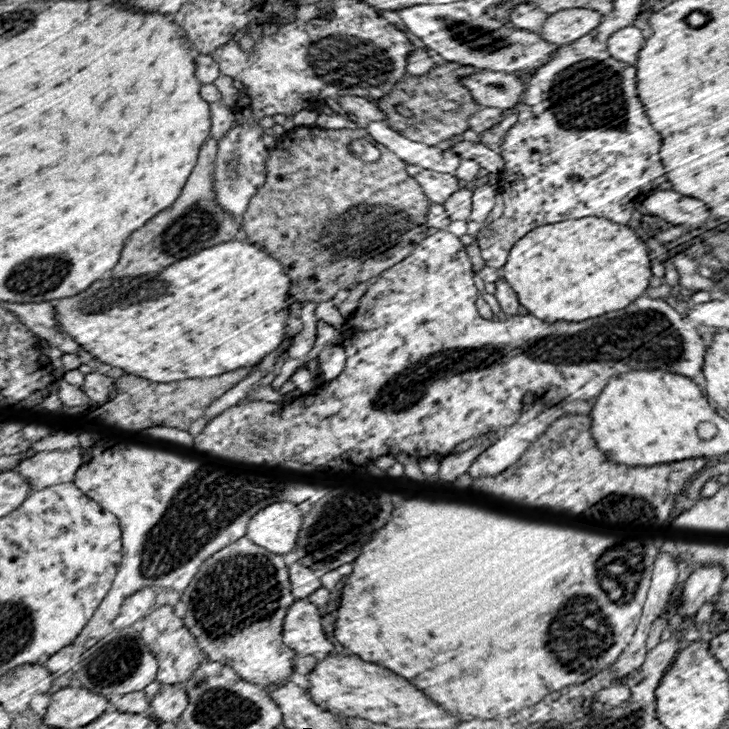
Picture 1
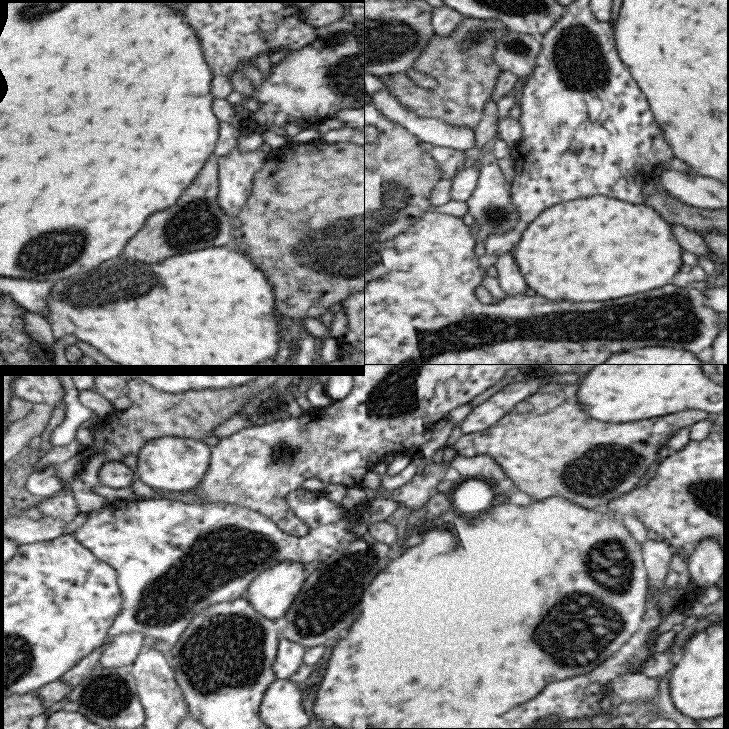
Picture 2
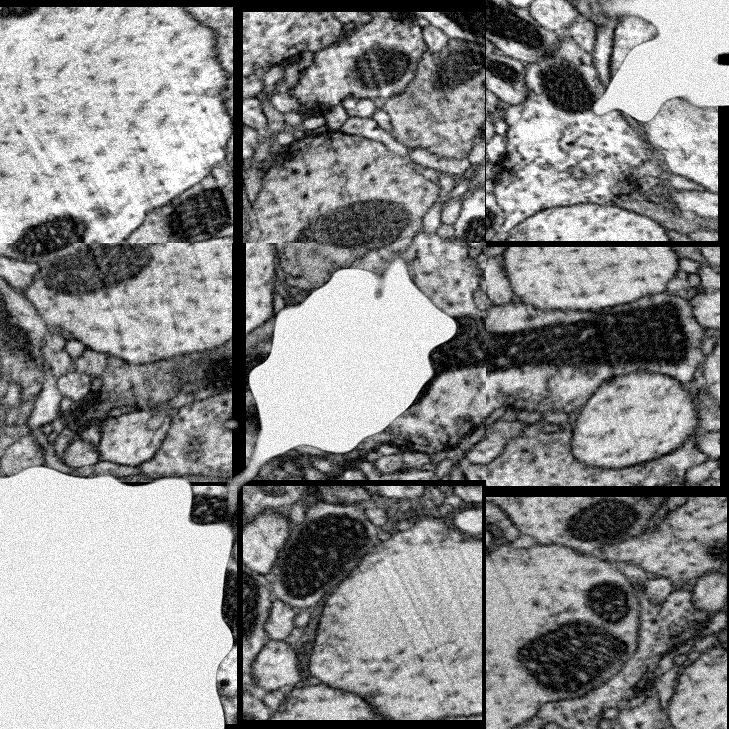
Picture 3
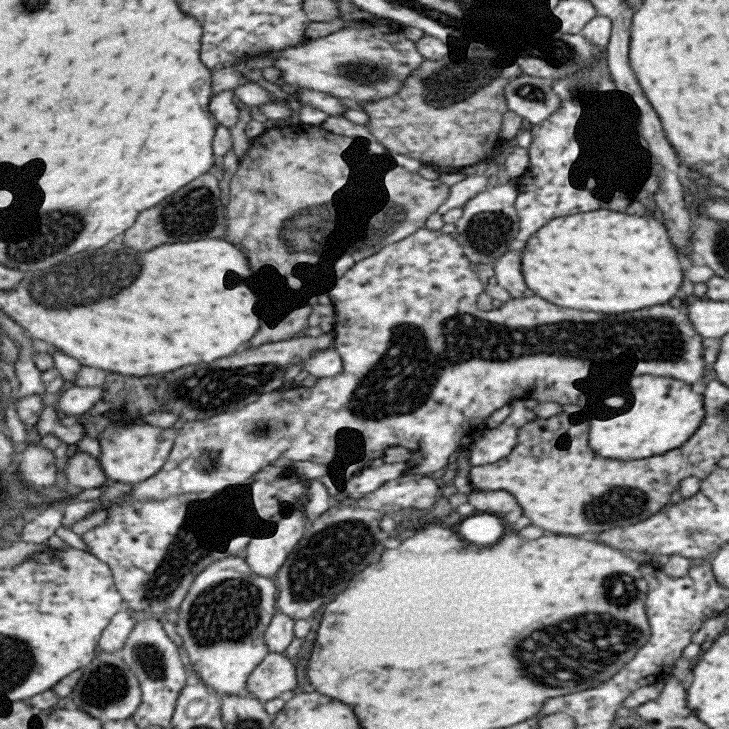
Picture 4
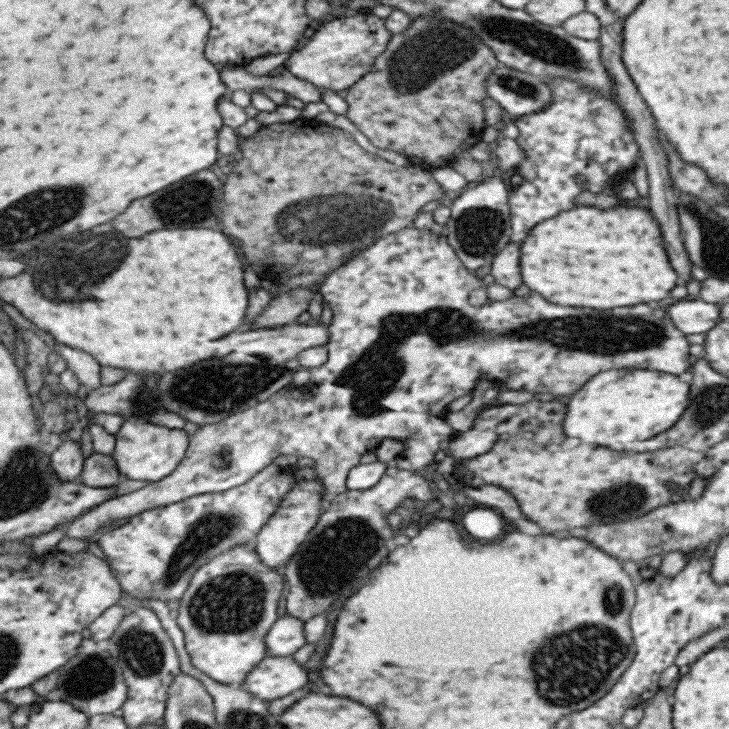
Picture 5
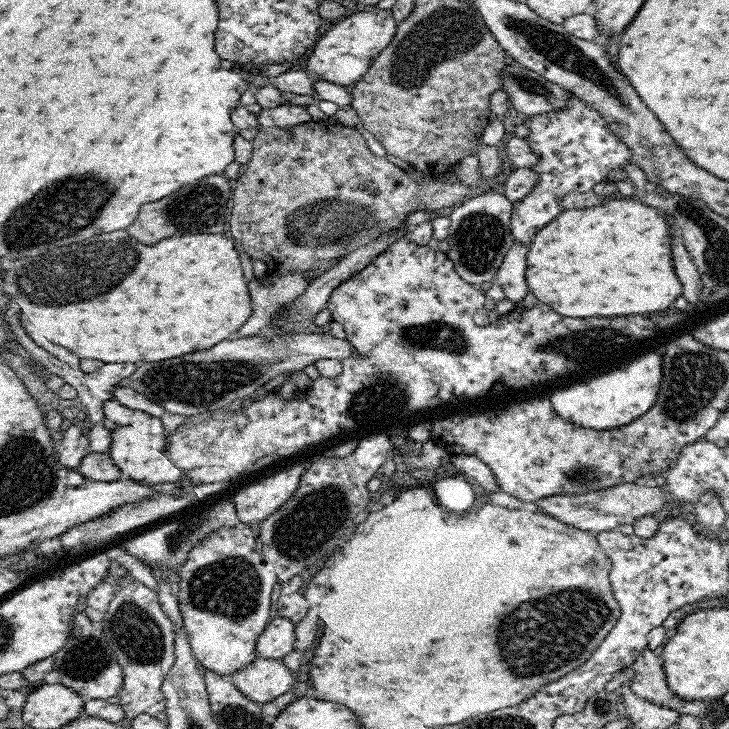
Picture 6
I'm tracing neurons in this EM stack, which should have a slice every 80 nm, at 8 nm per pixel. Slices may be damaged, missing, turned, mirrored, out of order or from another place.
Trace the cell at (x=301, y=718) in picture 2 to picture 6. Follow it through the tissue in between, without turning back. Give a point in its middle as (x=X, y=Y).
(x=265, y=680)

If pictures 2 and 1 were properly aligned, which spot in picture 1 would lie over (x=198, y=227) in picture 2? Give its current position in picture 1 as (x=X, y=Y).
(x=202, y=227)

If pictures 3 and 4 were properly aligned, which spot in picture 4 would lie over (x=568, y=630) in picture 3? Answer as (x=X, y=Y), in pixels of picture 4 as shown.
(x=577, y=622)

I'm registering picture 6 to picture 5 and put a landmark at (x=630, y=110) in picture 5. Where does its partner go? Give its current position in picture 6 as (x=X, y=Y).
(x=630, y=114)

